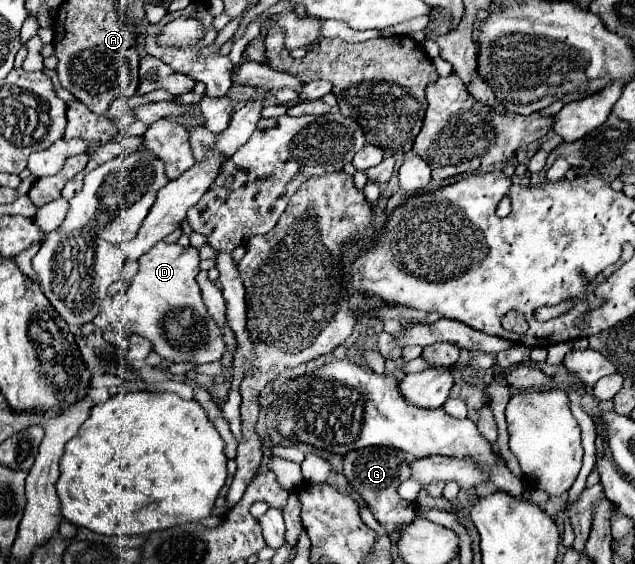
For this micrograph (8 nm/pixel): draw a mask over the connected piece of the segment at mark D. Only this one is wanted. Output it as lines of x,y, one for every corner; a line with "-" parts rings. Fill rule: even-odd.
159,241
139,259
137,275
131,279
125,299
117,311
117,321
125,331
149,339
155,353
171,363
215,363
225,353
221,327
205,309
201,289
195,281
197,273
199,251
195,247

